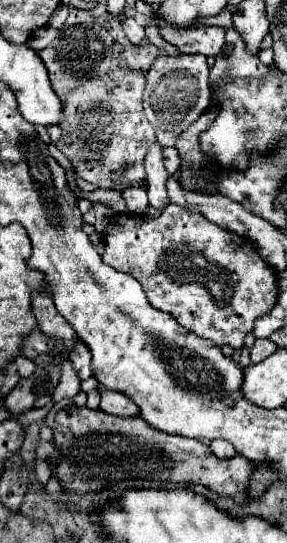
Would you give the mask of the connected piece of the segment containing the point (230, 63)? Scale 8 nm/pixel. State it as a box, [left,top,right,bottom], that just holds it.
[209,28,271,82]

